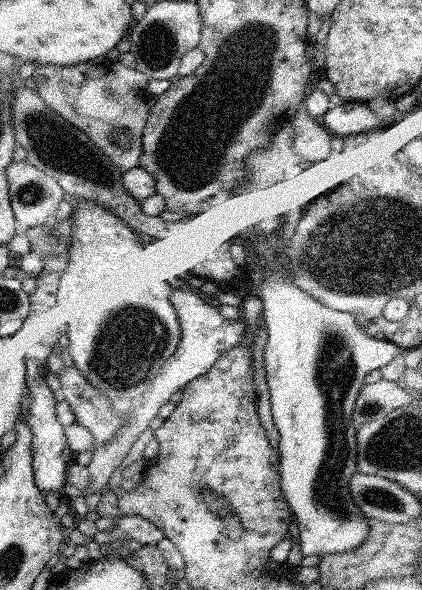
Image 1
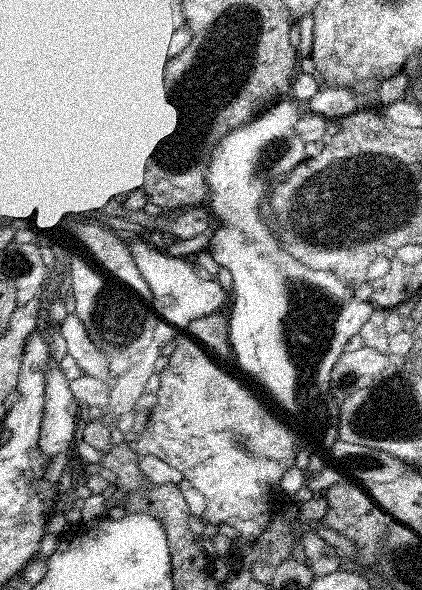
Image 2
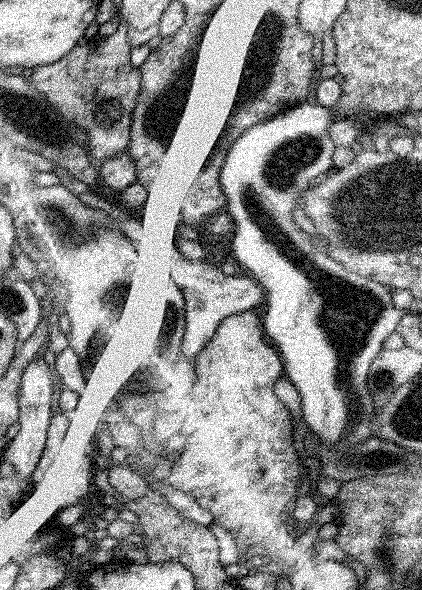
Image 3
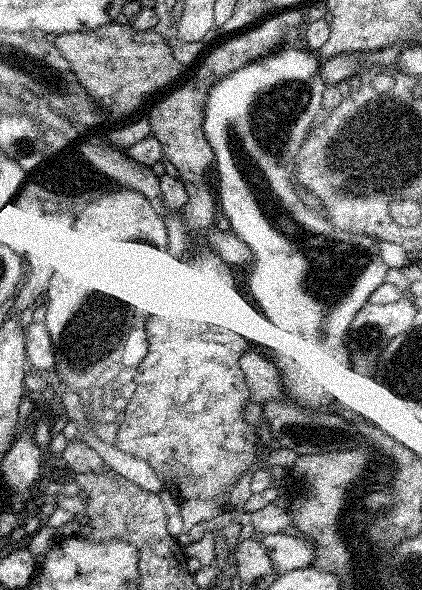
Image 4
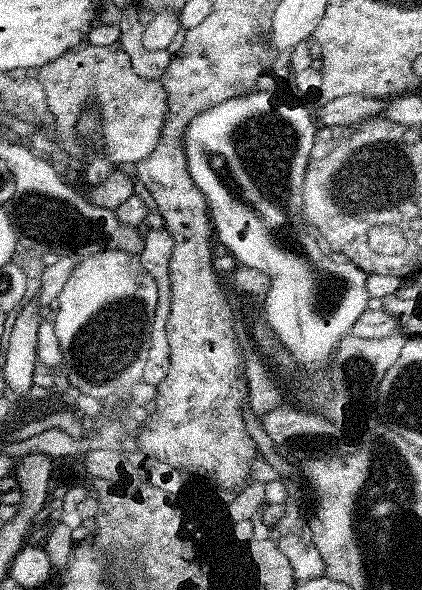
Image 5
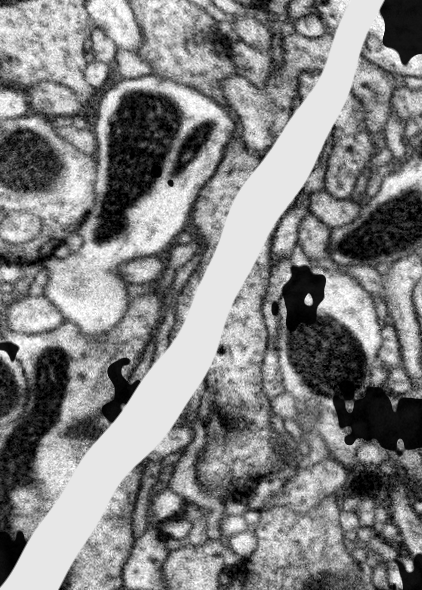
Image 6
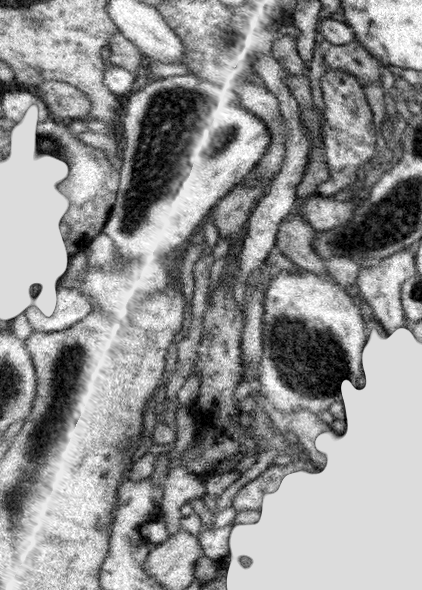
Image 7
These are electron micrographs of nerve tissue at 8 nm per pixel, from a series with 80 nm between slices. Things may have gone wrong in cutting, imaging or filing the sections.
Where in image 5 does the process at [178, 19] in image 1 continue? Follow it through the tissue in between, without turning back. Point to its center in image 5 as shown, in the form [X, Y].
[158, 33]

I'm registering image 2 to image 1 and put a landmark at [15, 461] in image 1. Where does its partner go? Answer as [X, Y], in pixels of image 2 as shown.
[23, 419]

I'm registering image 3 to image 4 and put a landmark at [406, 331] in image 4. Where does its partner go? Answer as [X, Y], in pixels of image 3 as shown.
[417, 378]

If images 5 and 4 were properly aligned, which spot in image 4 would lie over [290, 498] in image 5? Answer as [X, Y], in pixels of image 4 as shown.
[272, 487]

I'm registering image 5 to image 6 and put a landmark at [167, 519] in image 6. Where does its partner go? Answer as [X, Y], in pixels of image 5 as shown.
[273, 507]

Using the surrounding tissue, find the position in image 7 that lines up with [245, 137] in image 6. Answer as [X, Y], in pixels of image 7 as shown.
[268, 152]

